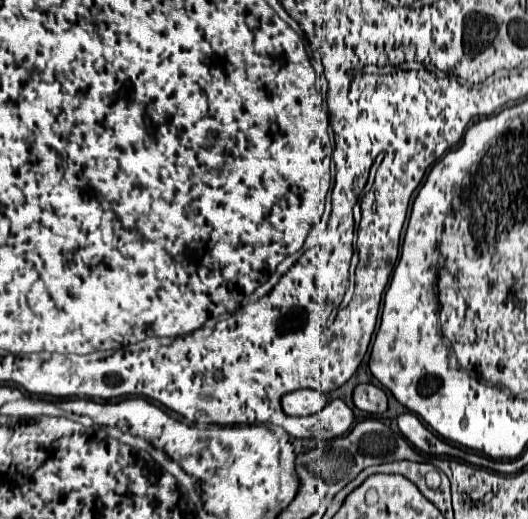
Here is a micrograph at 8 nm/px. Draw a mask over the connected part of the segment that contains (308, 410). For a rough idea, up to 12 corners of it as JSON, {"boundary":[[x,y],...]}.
{"boundary":[[313,389],[281,399],[287,415],[319,413],[327,397]]}

